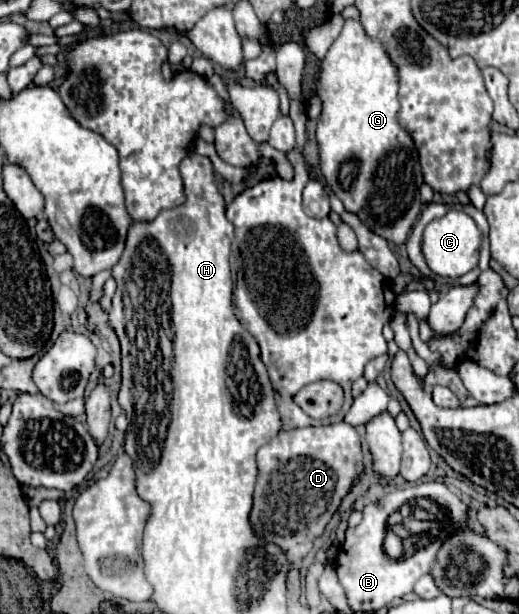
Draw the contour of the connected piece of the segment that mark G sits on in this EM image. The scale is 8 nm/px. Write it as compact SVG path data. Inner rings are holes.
M346 19L338 39L332 43L328 55L322 61L322 115L316 129L320 167L330 189L344 203L344 207L356 213L374 233L394 241L396 245L406 241L412 225L416 223L416 217L420 215L420 185L424 181L416 143L406 127L398 121L398 87L398 69L390 61L386 45L380 39L368 37L358 19Z

